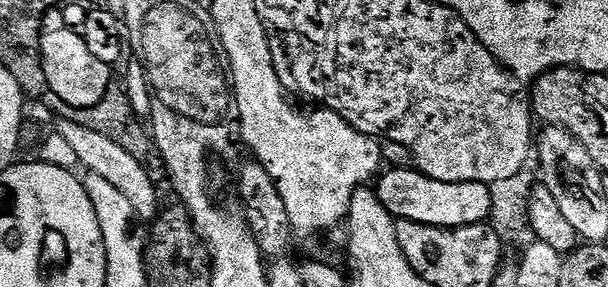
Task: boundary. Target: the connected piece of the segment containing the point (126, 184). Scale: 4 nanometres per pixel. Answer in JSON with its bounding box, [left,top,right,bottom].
[55,118,159,222]

